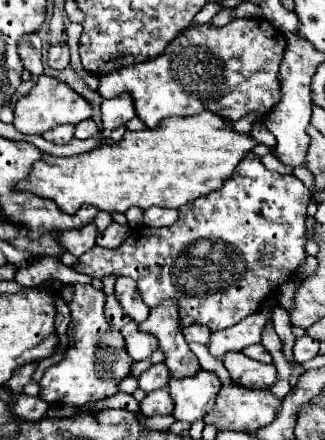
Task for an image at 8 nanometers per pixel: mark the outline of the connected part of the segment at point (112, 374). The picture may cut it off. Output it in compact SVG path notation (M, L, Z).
M72 284L72 288L74 288L74 296L72 296L72 302L68 302L70 316L72 316L70 328L68 328L68 350L58 364L46 368L46 372L40 380L40 398L48 404L84 408L86 404L92 404L92 402L98 402L98 400L104 400L104 398L118 394L118 384L130 374L132 362L130 362L130 356L126 352L124 336L104 316L104 302L106 302L104 292L96 290L90 284Z

